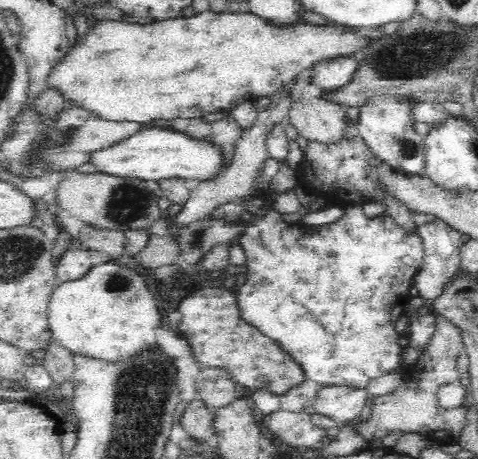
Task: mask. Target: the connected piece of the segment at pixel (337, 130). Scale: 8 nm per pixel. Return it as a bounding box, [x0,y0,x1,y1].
[289,98,347,143]

